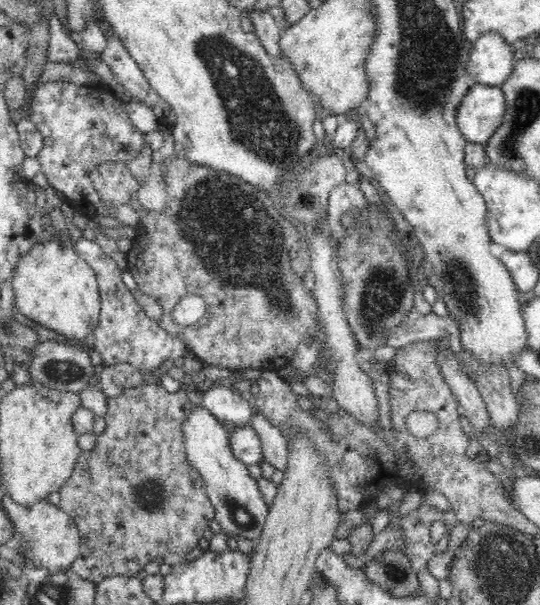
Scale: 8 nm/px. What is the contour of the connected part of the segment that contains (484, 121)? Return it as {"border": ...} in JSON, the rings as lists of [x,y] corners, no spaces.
{"border":[[[474,83],[456,110],[456,124],[468,142],[485,144],[506,114],[502,88]]]}

